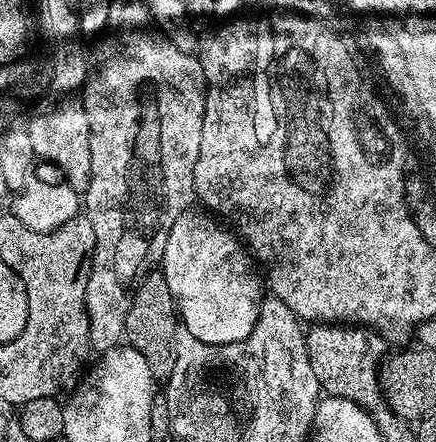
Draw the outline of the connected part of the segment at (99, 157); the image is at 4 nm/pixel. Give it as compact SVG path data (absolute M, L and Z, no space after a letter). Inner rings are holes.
M137 33L135 40L128 42L129 58L121 58L121 62L117 62L117 58L113 58L113 54L109 54L109 50L121 50L121 46L113 46L113 42L109 42L109 46L105 46L105 62L101 62L101 66L97 66L97 70L88 67L85 85L79 94L83 108L87 112L89 139L91 140L91 176L89 177L89 187L83 191L83 214L84 217L91 220L91 228L95 228L95 252L93 253L93 263L89 269L83 314L89 324L90 347L97 352L113 350L122 345L125 338L125 321L129 311L131 291L134 289L135 283L160 263L163 252L167 248L167 236L171 236L171 227L175 224L175 220L179 220L179 216L183 216L183 212L190 209L195 202L193 173L195 164L199 160L199 144L203 132L205 73L201 67L200 57L179 52L179 49L175 48L175 45L160 33L149 33Z

